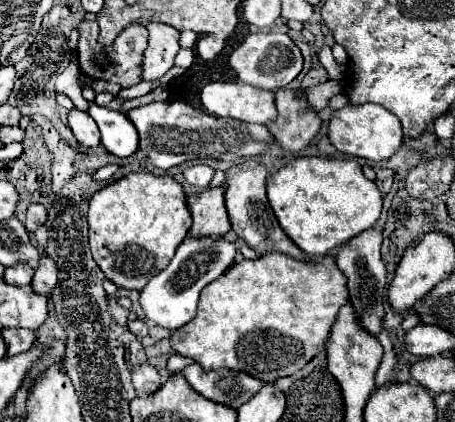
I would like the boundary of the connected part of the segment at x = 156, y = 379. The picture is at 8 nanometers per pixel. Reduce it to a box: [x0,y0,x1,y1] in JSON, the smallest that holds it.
[133,363,161,397]

